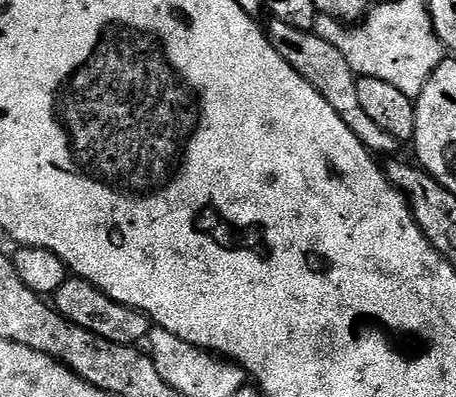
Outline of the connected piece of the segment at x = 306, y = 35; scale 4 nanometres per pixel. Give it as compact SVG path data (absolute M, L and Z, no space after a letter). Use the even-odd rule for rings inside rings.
M275 19L269 22L269 25L266 25L266 36L274 51L278 51L278 55L282 55L282 59L286 59L286 63L290 63L290 67L298 71L298 75L302 75L302 79L306 79L306 83L310 83L310 87L314 87L314 91L318 91L318 95L322 95L322 99L330 103L330 107L334 107L334 111L338 111L338 119L342 119L342 123L346 123L346 127L350 127L350 131L358 135L358 139L369 153L399 154L396 152L402 149L402 142L394 139L394 135L386 135L386 131L382 131L378 123L373 123L358 103L358 77L350 67L350 63L346 63L342 51L338 51L334 43L319 37L315 31L290 27L290 23L282 23Z

